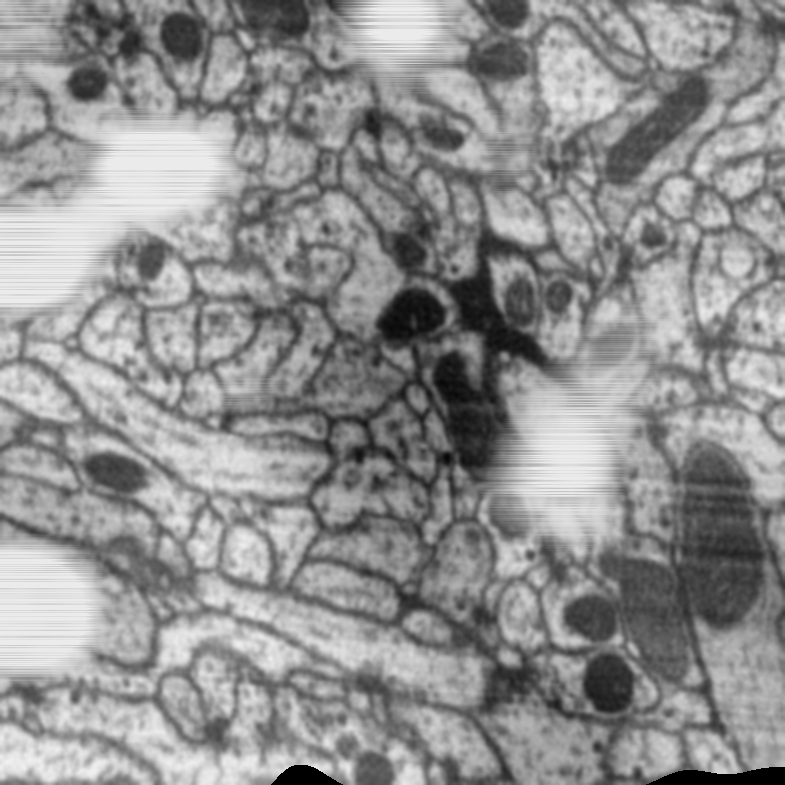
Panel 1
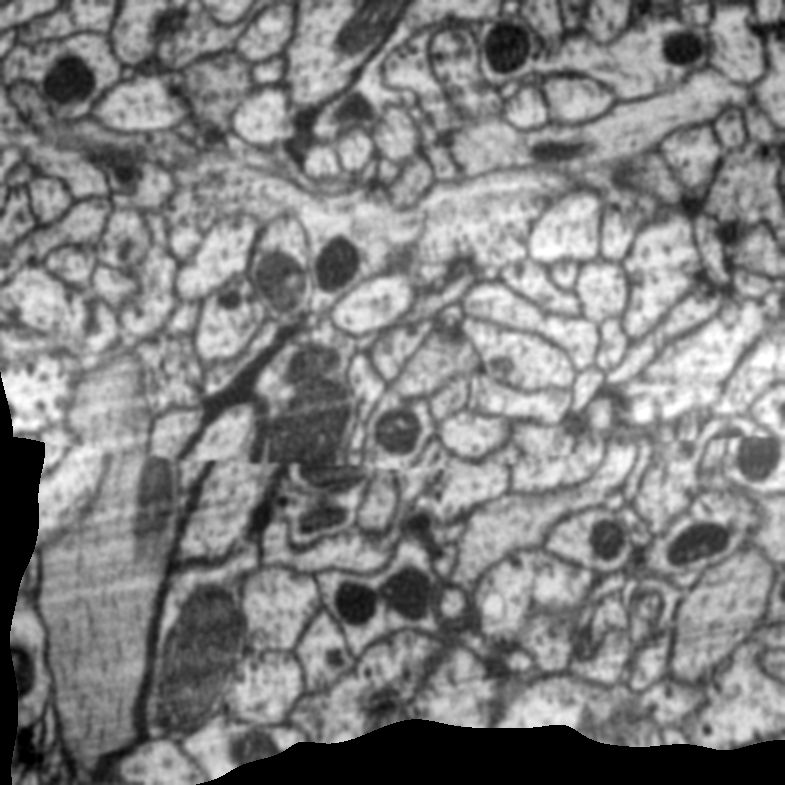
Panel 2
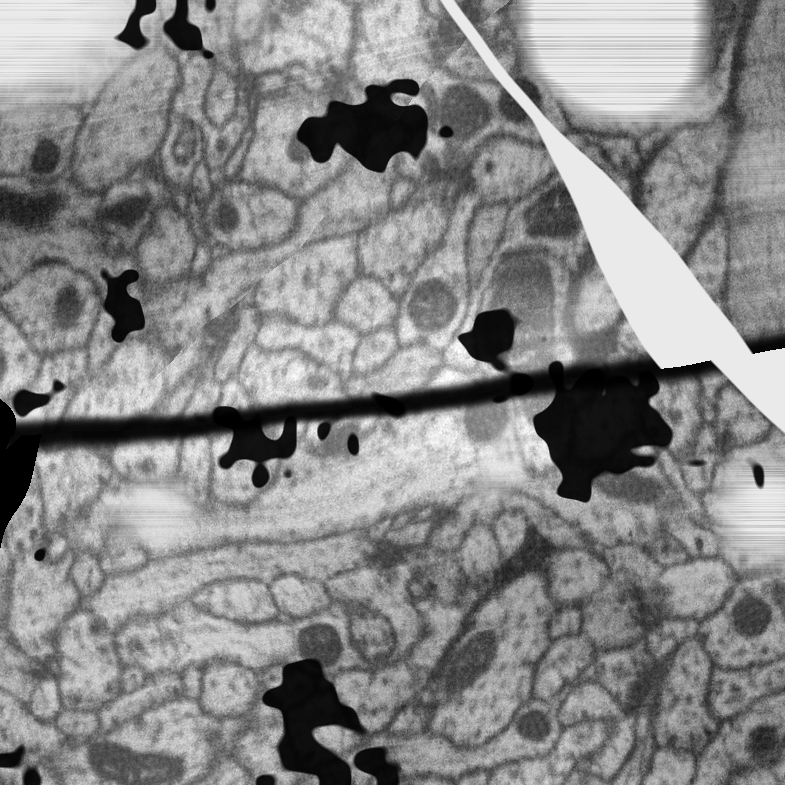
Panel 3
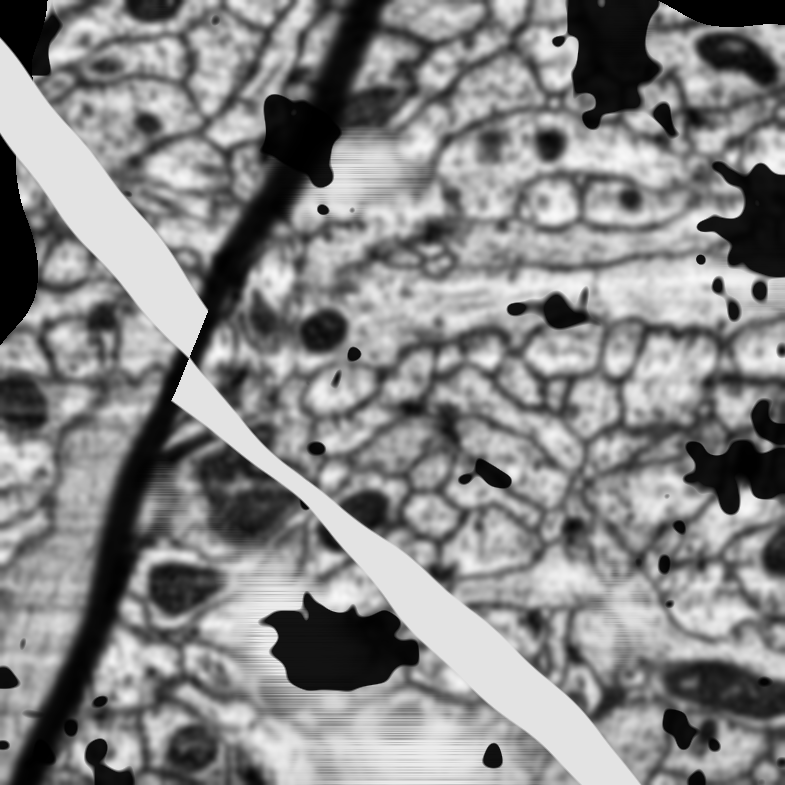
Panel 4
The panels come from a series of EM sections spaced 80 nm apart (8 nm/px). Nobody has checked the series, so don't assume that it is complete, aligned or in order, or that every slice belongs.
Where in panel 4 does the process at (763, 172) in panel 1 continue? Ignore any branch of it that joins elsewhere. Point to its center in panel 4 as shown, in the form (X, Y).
(67, 263)

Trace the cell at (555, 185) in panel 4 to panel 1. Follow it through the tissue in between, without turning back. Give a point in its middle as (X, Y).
(250, 153)

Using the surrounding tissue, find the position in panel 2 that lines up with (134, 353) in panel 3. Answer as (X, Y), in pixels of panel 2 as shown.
(657, 415)

